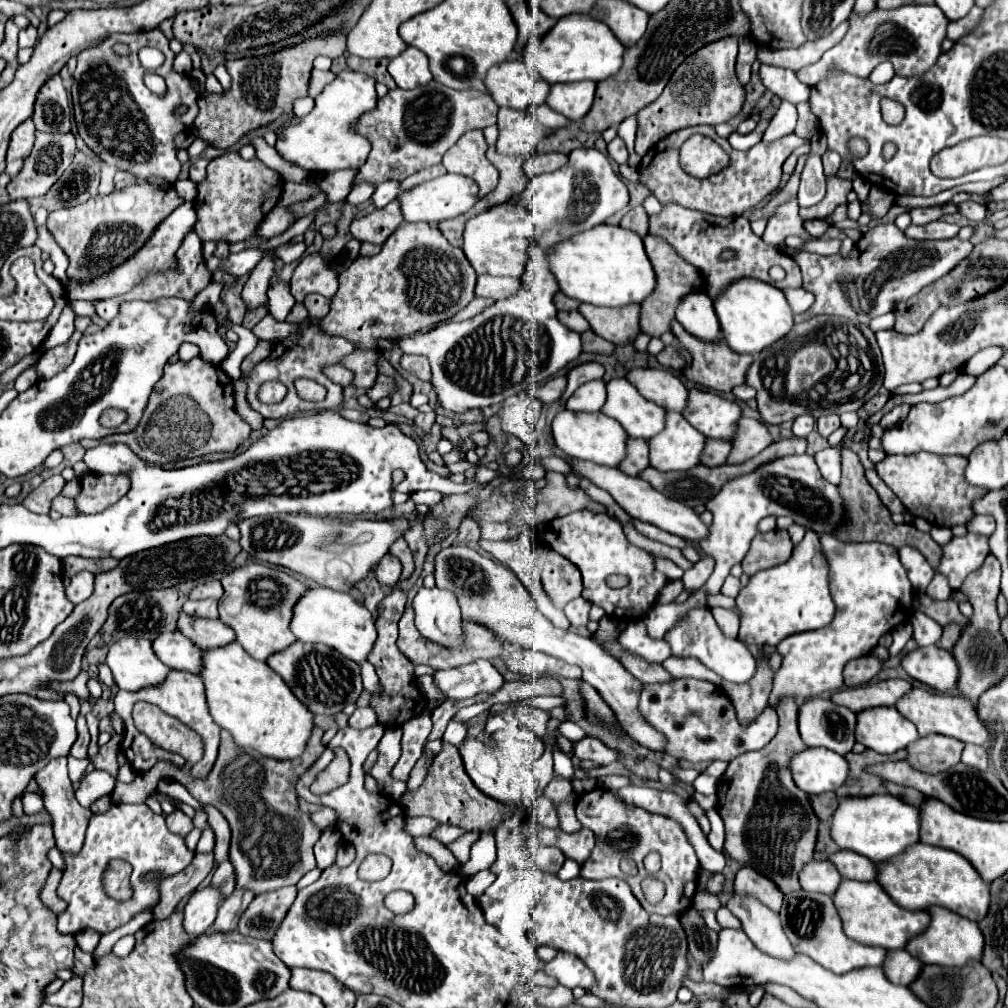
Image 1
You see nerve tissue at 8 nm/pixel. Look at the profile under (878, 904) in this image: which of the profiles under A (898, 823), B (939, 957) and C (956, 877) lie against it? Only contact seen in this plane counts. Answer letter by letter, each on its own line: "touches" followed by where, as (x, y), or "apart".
A: apart
B: touches (923, 933)
C: touches (896, 900)

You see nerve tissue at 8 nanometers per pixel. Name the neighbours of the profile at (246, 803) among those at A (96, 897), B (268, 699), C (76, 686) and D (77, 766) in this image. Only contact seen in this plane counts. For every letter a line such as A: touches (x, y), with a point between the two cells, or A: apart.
A: touches (129, 803)
B: touches (263, 754)
C: apart
D: apart

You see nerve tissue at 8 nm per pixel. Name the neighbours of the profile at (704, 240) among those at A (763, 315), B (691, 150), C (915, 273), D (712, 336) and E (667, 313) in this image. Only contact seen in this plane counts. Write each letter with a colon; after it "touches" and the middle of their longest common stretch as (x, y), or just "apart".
A: touches (752, 279)
B: apart
C: touches (800, 270)
D: touches (709, 297)
E: touches (683, 257)

